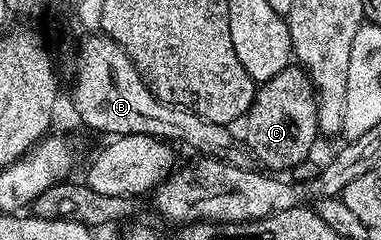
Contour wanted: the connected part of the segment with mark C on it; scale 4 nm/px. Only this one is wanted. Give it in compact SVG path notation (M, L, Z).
M301 66L287 67L275 74L275 78L264 81L254 91L253 105L243 117L243 143L249 149L249 155L262 169L273 174L306 163L313 143L319 139L317 105L317 93L309 73Z

